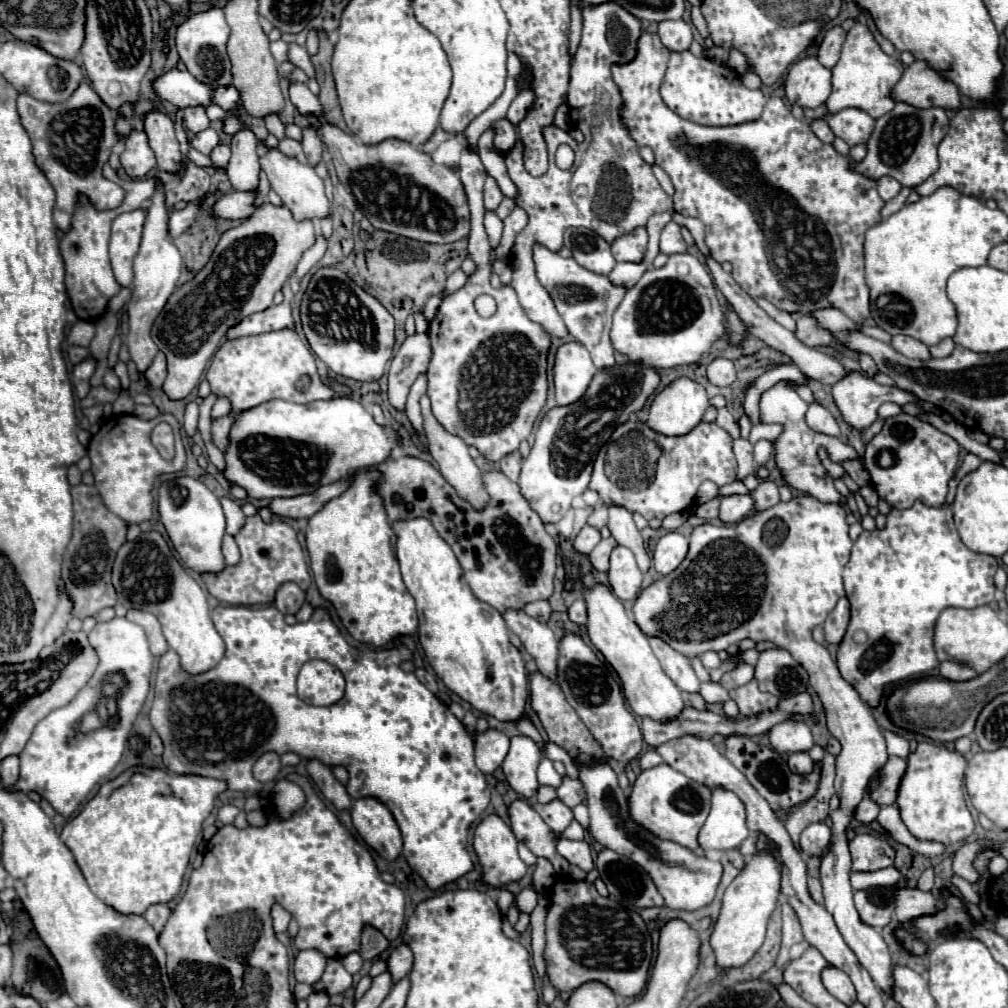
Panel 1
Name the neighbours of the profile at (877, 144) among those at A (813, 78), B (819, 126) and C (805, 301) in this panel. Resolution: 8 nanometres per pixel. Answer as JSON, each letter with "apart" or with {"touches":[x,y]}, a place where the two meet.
{"A":"apart","B":"apart","C":{"touches":[865,175]}}

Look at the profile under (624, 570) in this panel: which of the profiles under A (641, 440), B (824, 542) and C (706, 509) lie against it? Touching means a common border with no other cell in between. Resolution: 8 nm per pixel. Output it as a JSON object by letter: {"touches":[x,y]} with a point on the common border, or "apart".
{"A":"apart","B":{"touches":[638,594]},"C":"apart"}

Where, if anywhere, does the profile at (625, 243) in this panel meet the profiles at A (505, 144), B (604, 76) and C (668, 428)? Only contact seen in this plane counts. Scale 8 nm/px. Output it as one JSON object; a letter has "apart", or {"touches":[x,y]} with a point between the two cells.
{"A":"apart","B":{"touches":[627,233]},"C":"apart"}

